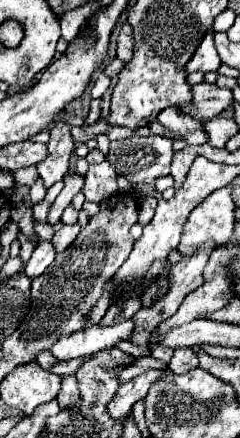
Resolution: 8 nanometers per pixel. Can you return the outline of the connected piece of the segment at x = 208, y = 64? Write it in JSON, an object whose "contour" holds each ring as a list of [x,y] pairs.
{"contour":[[[207,33],[207,37],[203,37],[203,41],[199,43],[199,49],[193,53],[191,61],[185,65],[187,73],[191,71],[217,71],[217,67],[221,65],[221,59],[213,47],[213,37],[211,33]]]}

